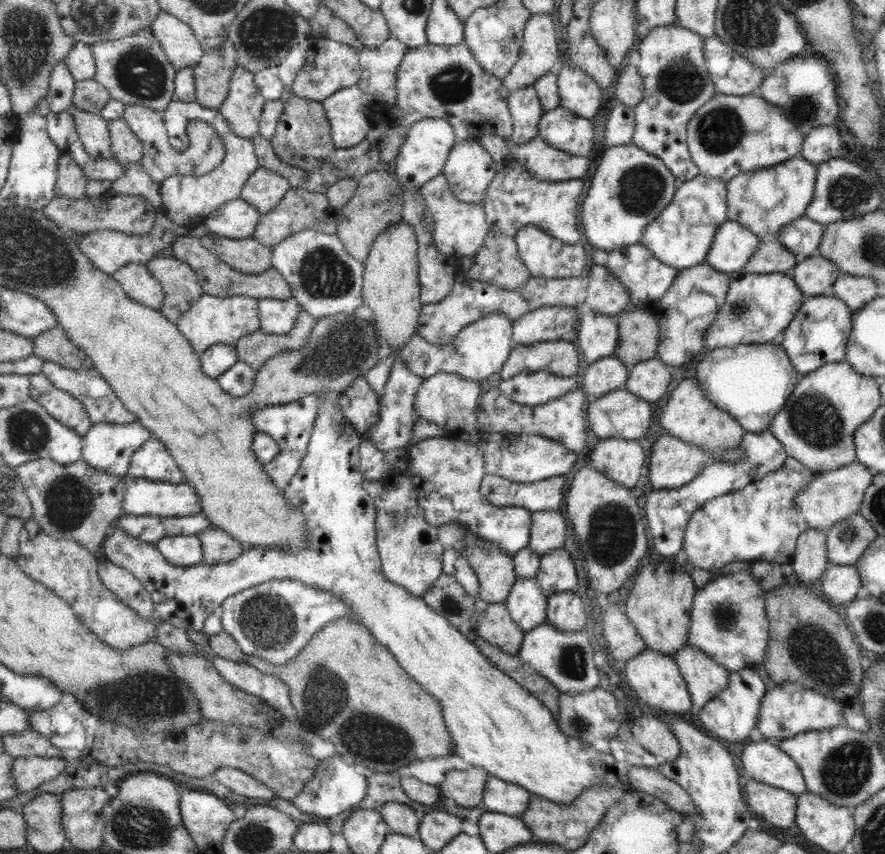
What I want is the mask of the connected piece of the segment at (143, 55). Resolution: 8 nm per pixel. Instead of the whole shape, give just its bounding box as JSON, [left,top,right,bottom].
[90,27,175,113]

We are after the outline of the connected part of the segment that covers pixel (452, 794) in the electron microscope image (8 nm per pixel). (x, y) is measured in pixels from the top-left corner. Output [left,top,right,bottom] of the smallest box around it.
[438,768,489,808]

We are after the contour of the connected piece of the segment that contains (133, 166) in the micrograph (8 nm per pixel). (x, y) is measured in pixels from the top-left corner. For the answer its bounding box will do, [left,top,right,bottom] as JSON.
[110,163,162,211]

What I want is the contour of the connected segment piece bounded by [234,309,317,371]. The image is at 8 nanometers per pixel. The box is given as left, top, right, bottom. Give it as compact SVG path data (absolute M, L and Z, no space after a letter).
M302 309L294 329L286 335L272 335L256 330L253 334L240 337L234 344L237 361L259 371L272 356L302 349L316 322L309 312Z

